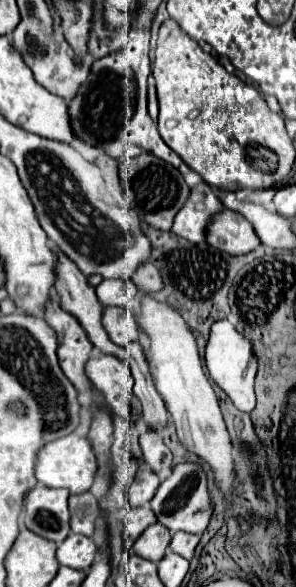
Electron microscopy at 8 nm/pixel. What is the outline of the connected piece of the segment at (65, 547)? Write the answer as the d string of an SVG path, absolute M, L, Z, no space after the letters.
M71 525L67 540L63 544L59 544L59 548L57 548L59 564L71 566L77 570L87 570L93 564L95 554L97 554L97 546L95 546L93 538L71 532Z

